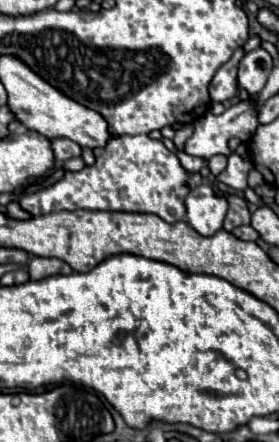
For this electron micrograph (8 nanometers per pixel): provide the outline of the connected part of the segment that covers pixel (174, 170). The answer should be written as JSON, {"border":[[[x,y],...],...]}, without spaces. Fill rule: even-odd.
{"border":[[[148,135],[112,137],[104,149],[94,149],[96,165],[84,167],[78,173],[66,171],[64,179],[38,193],[24,195],[19,204],[33,216],[51,213],[58,207],[68,211],[126,211],[126,213],[152,213],[166,223],[184,219],[184,199],[190,189],[202,183],[198,173],[190,175],[180,167],[178,157]]]}

